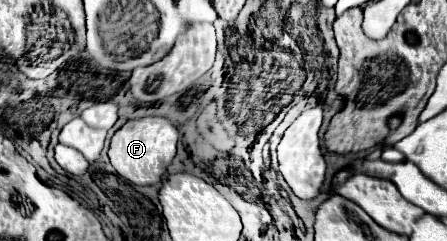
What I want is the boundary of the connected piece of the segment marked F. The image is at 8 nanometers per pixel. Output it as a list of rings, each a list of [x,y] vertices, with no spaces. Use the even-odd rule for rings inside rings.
[[[142,117],[126,121],[114,135],[108,149],[110,163],[126,181],[134,185],[156,185],[160,183],[166,167],[176,155],[178,131],[166,117]]]

